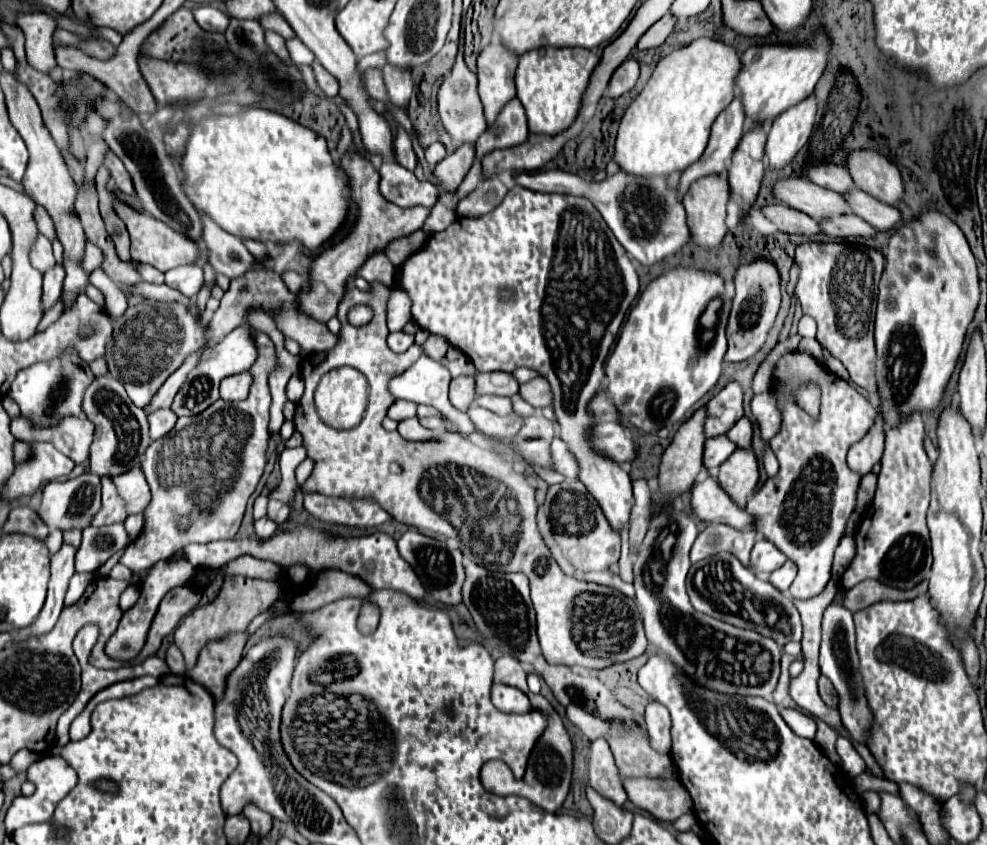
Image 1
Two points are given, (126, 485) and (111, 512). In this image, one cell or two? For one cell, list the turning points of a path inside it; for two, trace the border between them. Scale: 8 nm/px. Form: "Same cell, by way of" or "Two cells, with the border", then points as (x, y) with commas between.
Two cells, with the border (112, 479), (113, 484), (116, 486), (118, 497), (121, 497), (121, 500), (124, 504), (125, 512), (128, 515)

